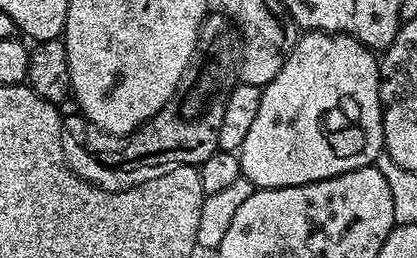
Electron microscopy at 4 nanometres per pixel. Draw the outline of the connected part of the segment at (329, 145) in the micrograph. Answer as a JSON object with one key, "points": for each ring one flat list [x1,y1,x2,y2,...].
{"points":[[312,30,301,35,303,38,293,43,290,55,284,60,284,68,276,72,276,80,272,80,262,87,260,96,260,113,252,123,242,149,237,151,238,159,242,165,242,177,246,178,259,190,272,188,288,188,289,186,303,186,320,180,328,180,332,176,340,176,344,172,352,172,356,168,375,165,379,154,383,153,382,144,382,101,378,95,378,68,379,59,375,51,368,49,362,42,357,42,347,34,325,34,323,30]]}

